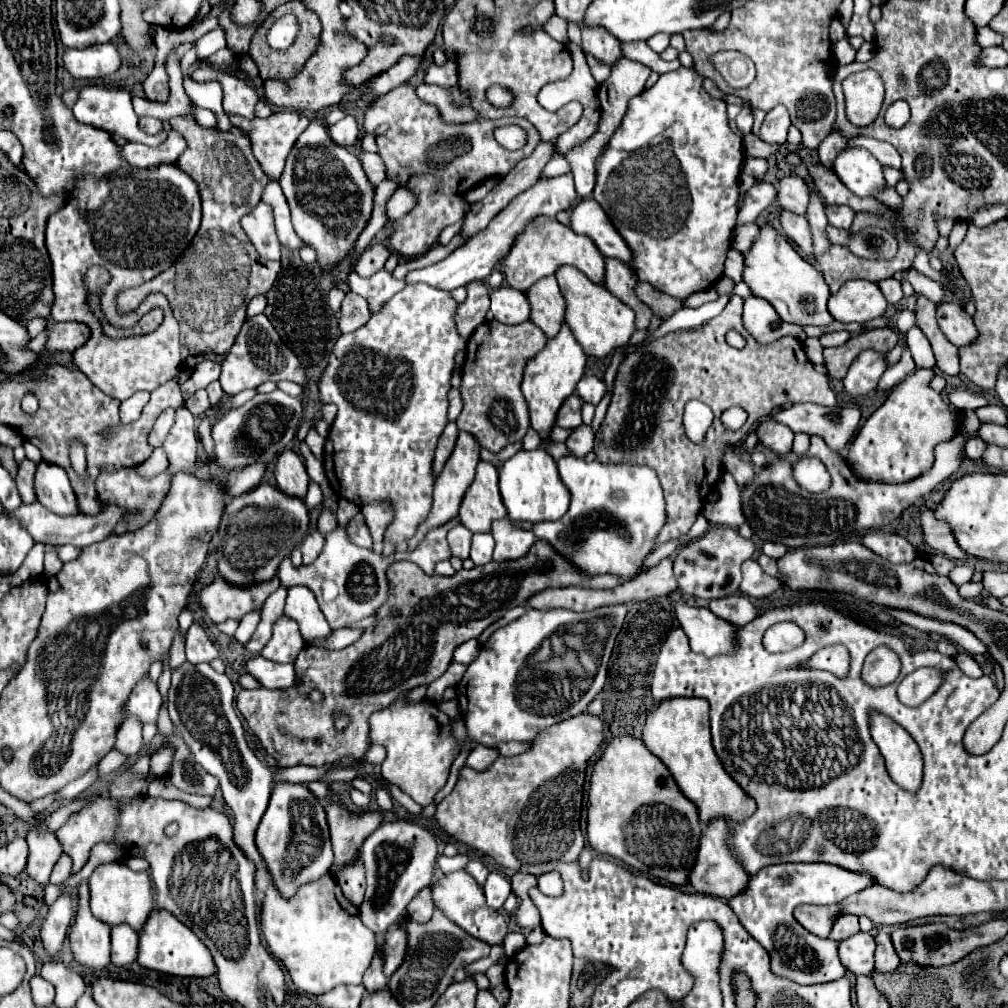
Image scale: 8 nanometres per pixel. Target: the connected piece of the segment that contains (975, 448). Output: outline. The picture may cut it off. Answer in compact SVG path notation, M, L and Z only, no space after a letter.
M978 438L976 440L968 440L966 446L964 446L964 452L966 452L966 456L970 460L980 460L982 454L984 454L984 450L986 450L986 442L978 440Z

